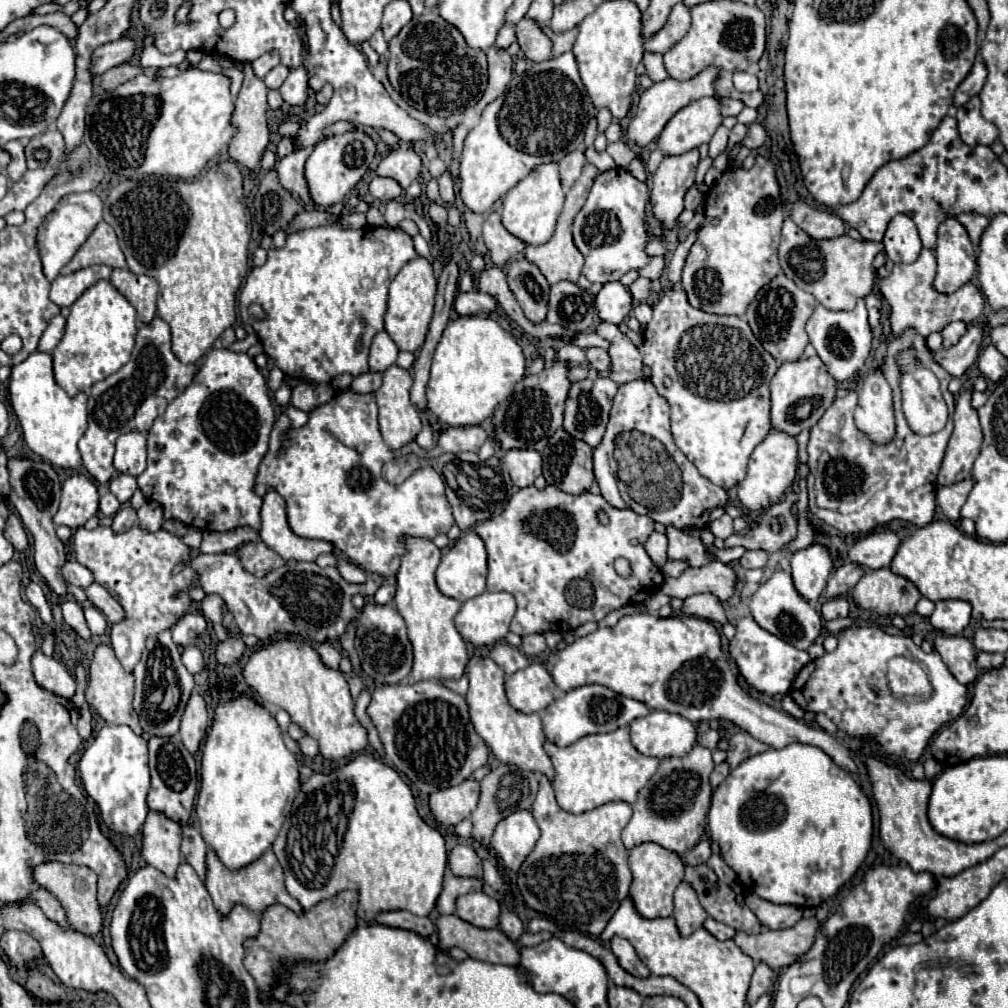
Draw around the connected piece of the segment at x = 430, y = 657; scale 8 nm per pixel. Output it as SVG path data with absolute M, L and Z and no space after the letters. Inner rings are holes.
M402 535L400 541L404 543L406 551L396 573L394 607L408 627L408 637L414 649L414 669L408 675L408 683L418 683L424 679L460 679L468 663L468 647L454 627L454 615L462 603L440 593L436 585L434 573L442 553L430 539Z

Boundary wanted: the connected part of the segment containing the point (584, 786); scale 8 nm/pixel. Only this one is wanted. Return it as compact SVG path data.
M628 727L600 735L586 735L568 747L558 747L546 741L544 749L554 765L552 789L556 793L556 801L568 813L584 813L610 801L634 803L640 789L658 769L656 757L638 753L630 743Z

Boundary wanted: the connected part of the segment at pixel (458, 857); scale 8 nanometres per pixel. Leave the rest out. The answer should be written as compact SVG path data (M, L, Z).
M458 845L458 849L452 849L448 855L450 871L458 877L482 877L482 861L474 853L470 845Z

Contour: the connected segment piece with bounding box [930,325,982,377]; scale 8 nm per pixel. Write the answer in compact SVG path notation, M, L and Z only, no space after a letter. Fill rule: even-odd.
M970 325L966 335L954 347L930 351L930 353L932 353L932 359L938 365L942 365L952 377L962 377L964 371L976 361L980 341L982 341L982 331L974 325Z

